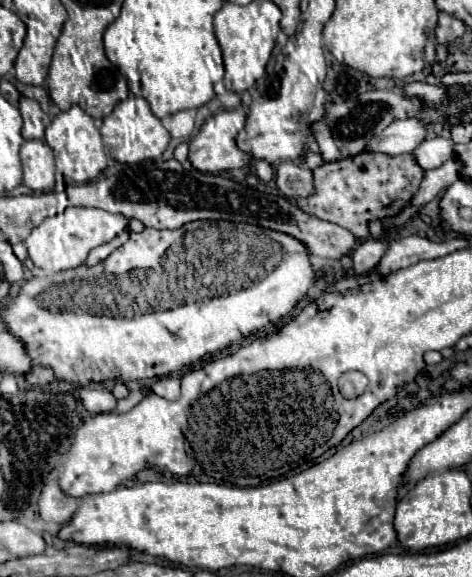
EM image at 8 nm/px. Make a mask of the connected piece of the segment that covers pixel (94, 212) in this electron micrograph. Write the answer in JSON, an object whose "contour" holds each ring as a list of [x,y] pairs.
{"contour":[[[67,207],[63,213],[49,217],[39,227],[31,231],[25,239],[29,259],[47,273],[59,273],[67,269],[75,269],[85,263],[91,249],[111,241],[121,235],[129,227],[127,217],[119,217],[115,213],[107,213],[103,209],[85,209],[85,207]]]}

